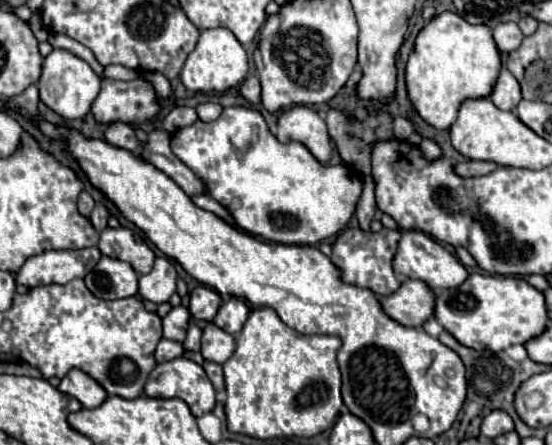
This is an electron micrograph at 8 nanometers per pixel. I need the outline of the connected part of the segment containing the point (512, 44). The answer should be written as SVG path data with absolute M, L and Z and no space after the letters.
M498 24L494 28L494 42L498 44L500 52L512 52L522 42L522 32L518 24Z

